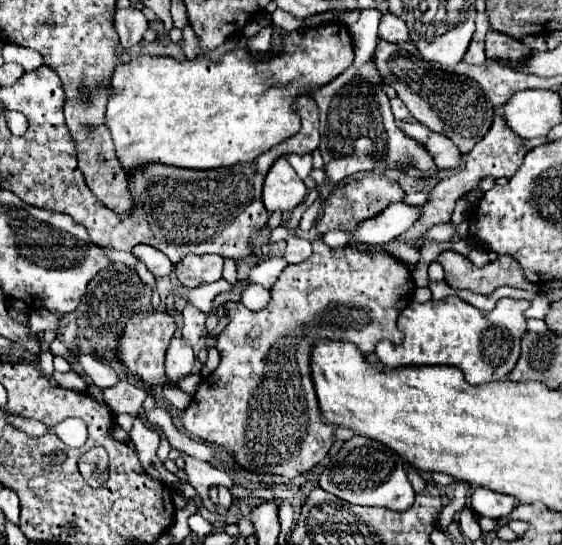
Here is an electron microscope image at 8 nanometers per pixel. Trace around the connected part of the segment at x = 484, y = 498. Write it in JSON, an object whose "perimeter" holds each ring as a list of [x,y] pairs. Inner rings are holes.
{"perimeter":[[[476,487],[470,499],[472,499],[472,511],[476,511],[478,515],[484,515],[484,517],[492,517],[492,519],[506,517],[516,507],[514,497],[496,493],[496,491],[490,491],[484,487]]]}

